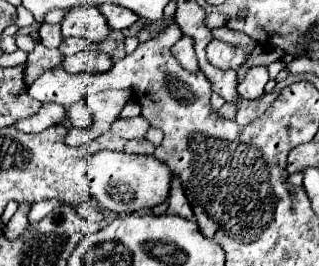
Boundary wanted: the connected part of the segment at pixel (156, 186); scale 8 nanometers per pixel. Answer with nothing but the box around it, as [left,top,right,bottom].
[84,151,174,215]

